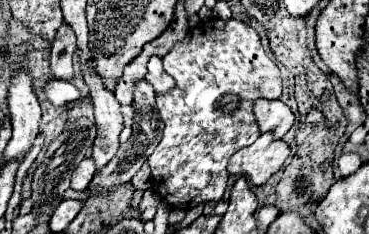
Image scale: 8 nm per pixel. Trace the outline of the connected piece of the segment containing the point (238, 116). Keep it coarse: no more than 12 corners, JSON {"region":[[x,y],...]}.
{"region":[[238,19],[170,49],[152,189],[220,201],[280,71]]}

